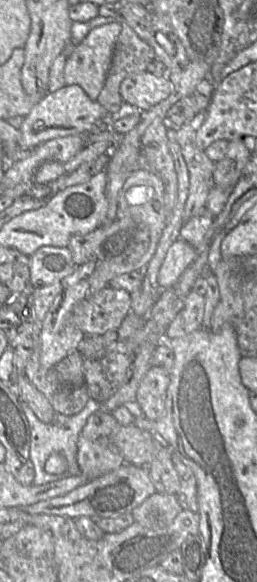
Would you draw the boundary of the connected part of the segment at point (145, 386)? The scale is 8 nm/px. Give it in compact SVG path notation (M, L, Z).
M150 367L139 384L136 402L144 416L152 422L156 422L164 413L169 383L167 371L160 367Z

